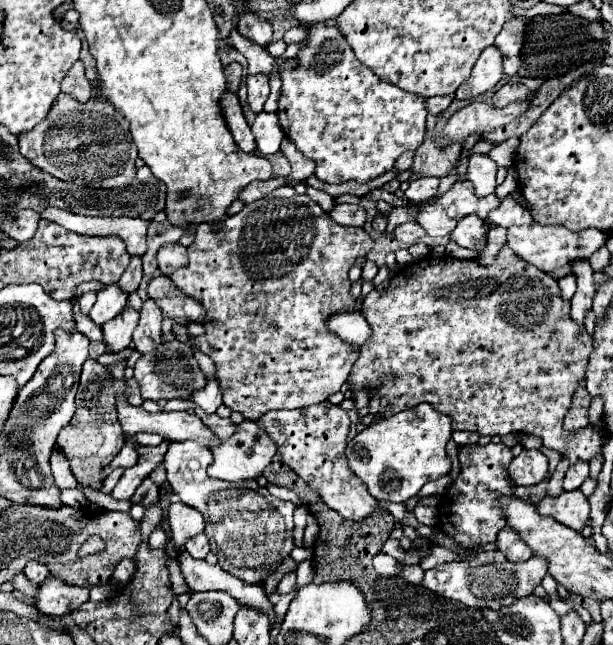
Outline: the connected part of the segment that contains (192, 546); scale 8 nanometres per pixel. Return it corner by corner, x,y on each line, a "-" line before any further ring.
202,532
202,534
194,536
192,540
188,540
188,542
184,544
184,550
186,550
192,558
202,560
202,558
206,558
206,554
210,552
210,540
208,540
208,536

